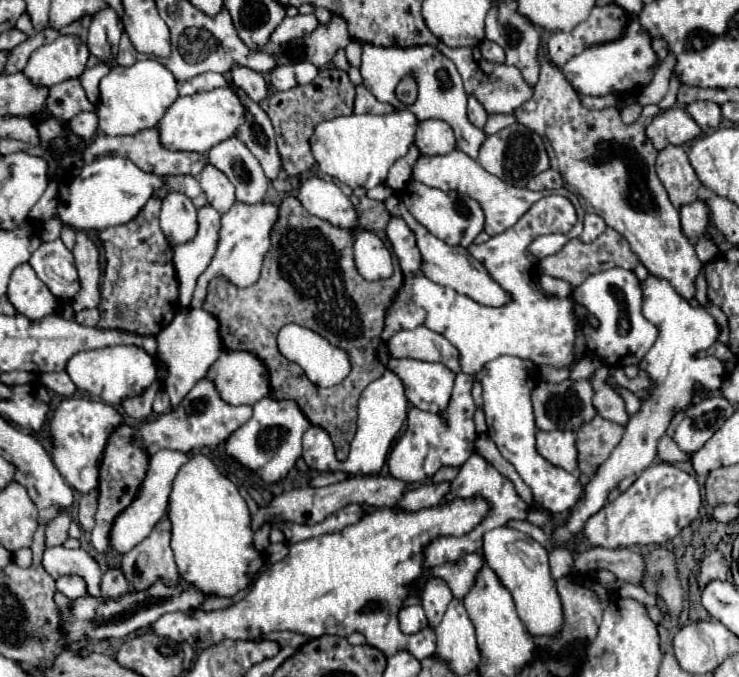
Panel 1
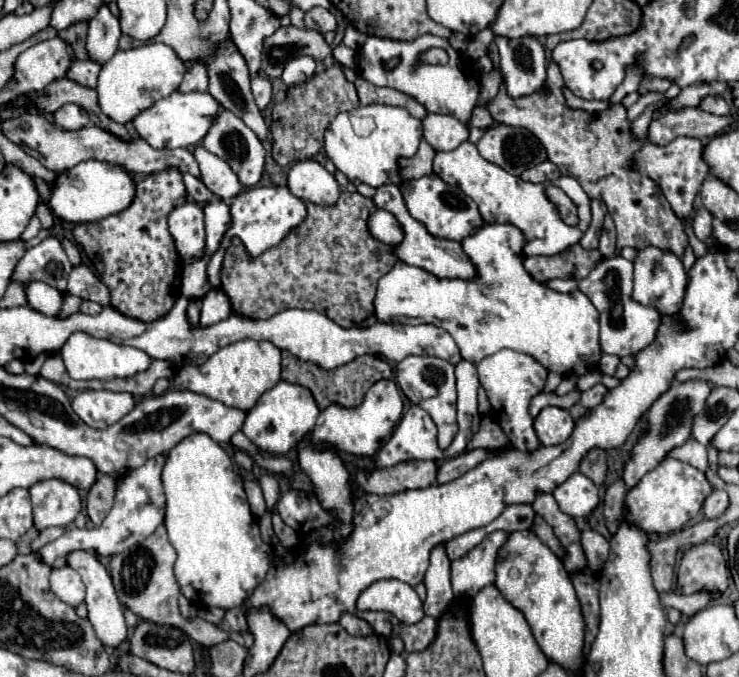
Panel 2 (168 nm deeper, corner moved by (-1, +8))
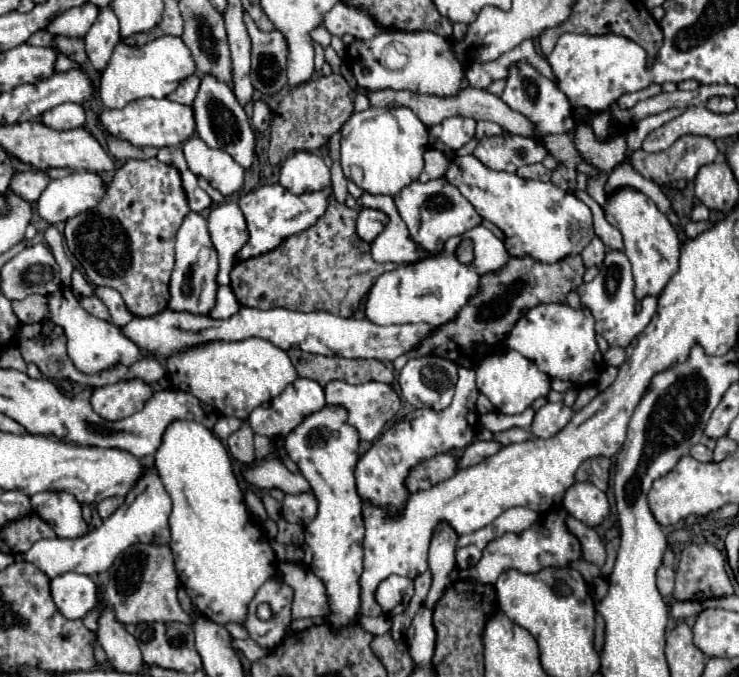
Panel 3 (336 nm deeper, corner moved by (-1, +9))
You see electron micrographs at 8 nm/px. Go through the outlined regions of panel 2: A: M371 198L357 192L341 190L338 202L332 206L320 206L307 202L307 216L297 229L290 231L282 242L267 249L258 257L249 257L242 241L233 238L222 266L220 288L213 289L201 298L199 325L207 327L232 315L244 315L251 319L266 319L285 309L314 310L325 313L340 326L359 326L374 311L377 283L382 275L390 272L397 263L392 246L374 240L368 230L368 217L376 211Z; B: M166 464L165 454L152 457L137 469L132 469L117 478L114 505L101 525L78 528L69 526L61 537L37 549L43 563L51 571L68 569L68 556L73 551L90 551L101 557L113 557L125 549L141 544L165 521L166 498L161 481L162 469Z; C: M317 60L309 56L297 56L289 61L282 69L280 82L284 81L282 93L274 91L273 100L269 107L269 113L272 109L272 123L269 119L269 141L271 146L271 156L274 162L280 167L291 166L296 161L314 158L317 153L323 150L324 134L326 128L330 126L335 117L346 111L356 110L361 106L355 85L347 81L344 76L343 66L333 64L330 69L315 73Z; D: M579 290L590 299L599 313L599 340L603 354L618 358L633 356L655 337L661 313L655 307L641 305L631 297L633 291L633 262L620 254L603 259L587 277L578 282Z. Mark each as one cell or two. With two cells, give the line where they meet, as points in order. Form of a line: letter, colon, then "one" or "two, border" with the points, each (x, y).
A: two, border (220, 286), (221, 290), (229, 298), (233, 311)
B: one
C: two, border (316, 73), (304, 82), (284, 87)
D: one

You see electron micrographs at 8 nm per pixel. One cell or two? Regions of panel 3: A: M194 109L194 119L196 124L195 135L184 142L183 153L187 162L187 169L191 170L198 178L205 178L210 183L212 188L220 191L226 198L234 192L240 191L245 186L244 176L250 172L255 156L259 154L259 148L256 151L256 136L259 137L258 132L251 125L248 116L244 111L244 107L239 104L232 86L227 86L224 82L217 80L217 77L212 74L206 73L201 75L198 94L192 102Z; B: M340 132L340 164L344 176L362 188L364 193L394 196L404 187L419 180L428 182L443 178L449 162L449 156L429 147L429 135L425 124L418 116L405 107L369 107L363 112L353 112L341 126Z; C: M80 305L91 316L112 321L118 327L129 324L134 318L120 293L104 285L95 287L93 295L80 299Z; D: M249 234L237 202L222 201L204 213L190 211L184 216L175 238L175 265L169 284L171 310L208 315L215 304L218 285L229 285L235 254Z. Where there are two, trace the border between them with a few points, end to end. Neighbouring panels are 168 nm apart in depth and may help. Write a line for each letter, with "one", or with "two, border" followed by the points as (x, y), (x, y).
A: two, border (195, 135), (210, 147), (223, 149), (246, 173)
B: two, border (429, 148), (422, 155), (423, 167), (417, 177), (418, 179)
C: two, border (92, 295), (95, 295), (102, 302), (111, 320)
D: two, border (206, 214), (207, 232), (217, 255), (218, 266), (215, 280), (219, 284)

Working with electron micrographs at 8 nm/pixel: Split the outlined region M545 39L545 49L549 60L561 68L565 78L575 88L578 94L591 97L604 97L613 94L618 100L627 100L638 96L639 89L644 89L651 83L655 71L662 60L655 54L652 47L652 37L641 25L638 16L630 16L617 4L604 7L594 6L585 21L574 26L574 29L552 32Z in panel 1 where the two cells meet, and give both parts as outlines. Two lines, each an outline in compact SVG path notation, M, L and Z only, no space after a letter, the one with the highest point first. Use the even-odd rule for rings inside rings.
M617 4L604 7L594 6L585 21L574 29L552 32L545 39L545 49L549 60L563 68L567 61L587 47L620 38L623 27L629 21L630 13Z
M630 16L620 38L587 47L567 61L561 71L578 94L591 97L613 94L618 100L627 100L638 96L639 89L651 83L660 63L662 60L655 54L651 35L641 25L638 16Z

